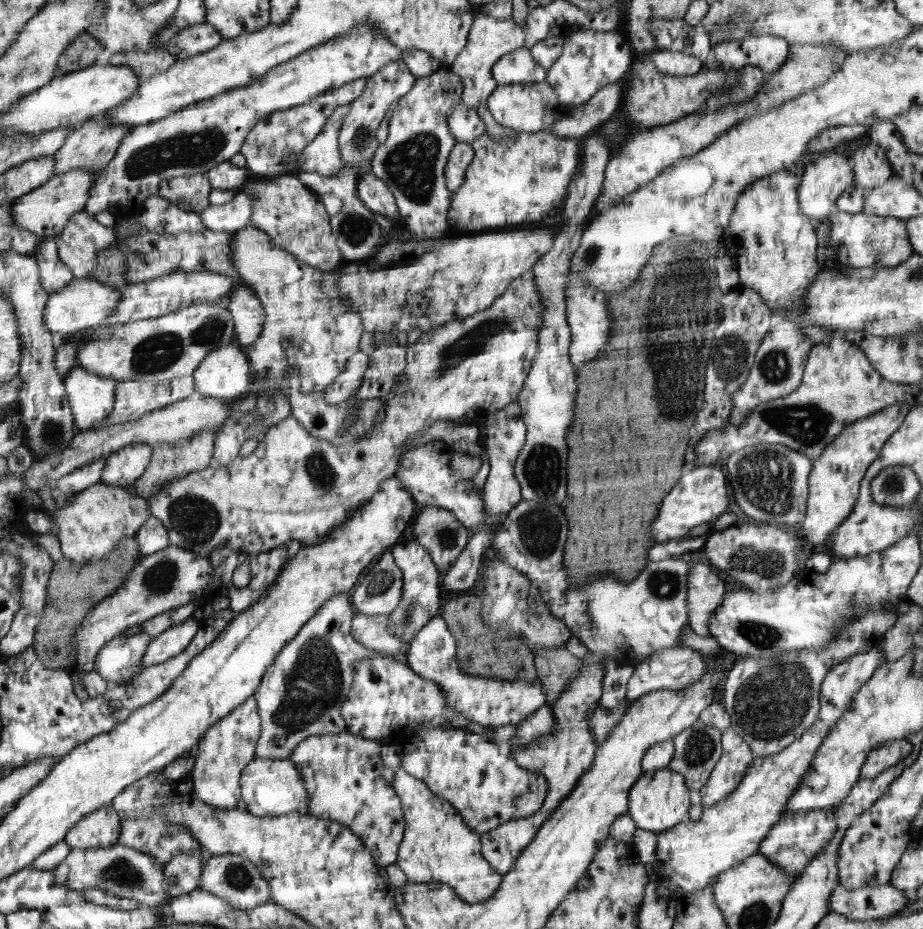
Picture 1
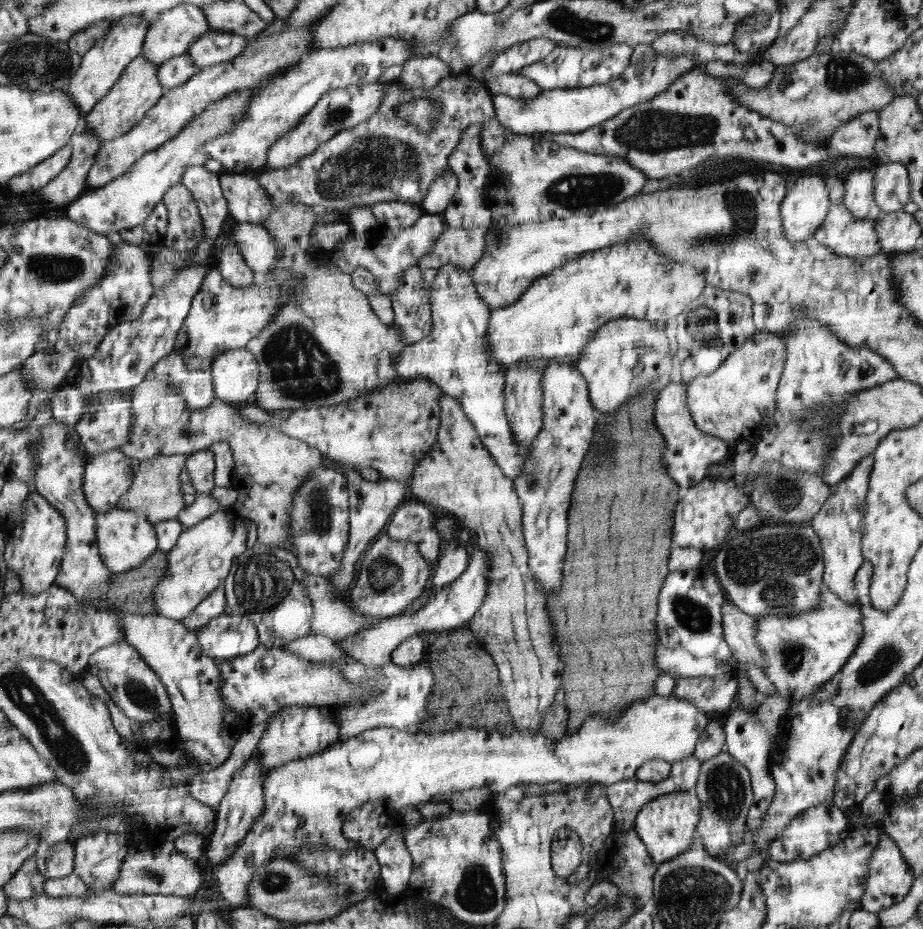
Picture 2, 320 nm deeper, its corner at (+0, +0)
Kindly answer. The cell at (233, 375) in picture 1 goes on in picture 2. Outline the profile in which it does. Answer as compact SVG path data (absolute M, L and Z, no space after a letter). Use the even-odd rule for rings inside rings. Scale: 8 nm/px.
M242 347L226 350L211 362L215 399L242 406L258 390L258 360Z

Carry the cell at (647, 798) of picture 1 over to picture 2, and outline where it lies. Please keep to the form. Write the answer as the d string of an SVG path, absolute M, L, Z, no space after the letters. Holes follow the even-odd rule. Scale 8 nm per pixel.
M676 791L660 795L644 804L635 818L634 828L639 838L646 844L651 859L656 864L662 864L691 849L696 824L699 824L701 816L702 803L698 795L694 791Z

